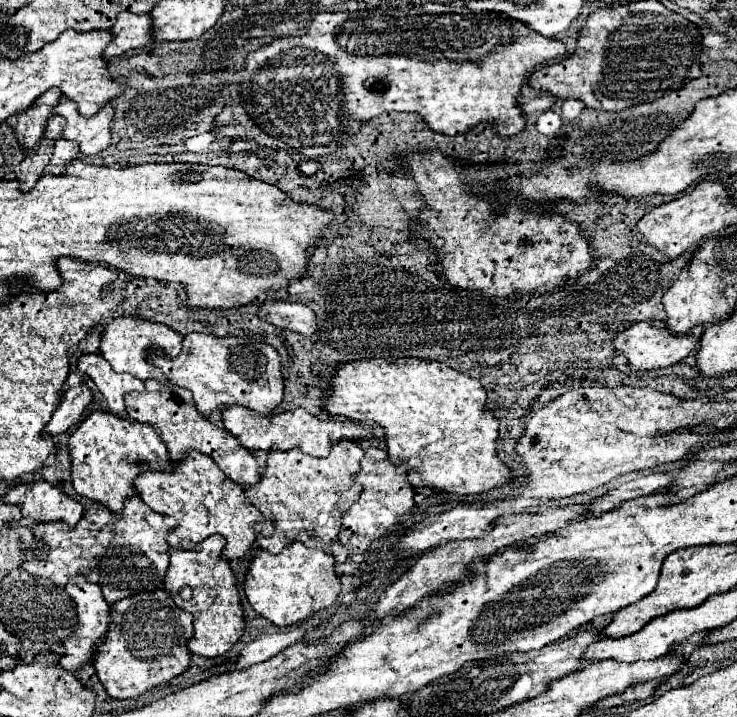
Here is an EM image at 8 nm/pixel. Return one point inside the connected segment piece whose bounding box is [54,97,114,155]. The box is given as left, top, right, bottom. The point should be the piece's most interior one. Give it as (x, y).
(93, 135)

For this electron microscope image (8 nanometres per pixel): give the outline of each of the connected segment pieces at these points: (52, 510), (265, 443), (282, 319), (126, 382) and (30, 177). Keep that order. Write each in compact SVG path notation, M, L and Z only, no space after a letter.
M46 481L14 487L6 493L4 499L20 507L22 519L18 523L30 529L40 523L52 523L58 519L64 521L68 527L76 527L76 523L84 515L84 507L78 501Z
M230 407L222 411L222 419L224 419L224 427L234 437L238 437L238 441L248 449L288 451L288 449L300 447L300 451L312 457L326 457L334 443L344 441L344 439L350 441L350 431L356 431L356 435L362 435L360 431L364 431L364 435L372 431L372 427L352 423L352 421L322 421L304 409L294 409L294 411L278 413L278 415L260 415L246 407Z
M266 299L266 313L270 317L270 323L296 331L302 337L314 337L318 331L318 317L314 311L302 303L292 301L274 301Z
M84 355L78 361L78 369L84 371L100 389L104 399L108 401L110 413L124 417L124 395L132 393L134 389L144 389L144 383L126 373L114 373L112 367L100 355Z
M44 141L34 155L28 155L20 165L14 167L16 179L20 179L22 192L30 191L38 183L38 179L42 177L42 171L48 165L52 153L54 153L54 143Z

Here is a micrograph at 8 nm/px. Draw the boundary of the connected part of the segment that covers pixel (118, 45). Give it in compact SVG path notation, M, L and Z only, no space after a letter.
M120 13L116 17L116 25L110 29L114 35L114 41L110 43L110 49L106 49L108 57L118 57L126 51L146 47L154 39L154 21L150 13L136 15L136 13Z

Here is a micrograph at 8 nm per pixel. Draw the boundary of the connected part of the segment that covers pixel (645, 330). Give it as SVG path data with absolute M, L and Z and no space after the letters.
M640 321L636 325L632 325L630 329L622 331L616 335L614 339L614 349L618 353L622 353L624 357L628 357L628 367L632 371L654 371L654 369L664 369L670 365L676 365L678 361L686 359L690 353L696 351L698 345L698 337L694 333L670 333L664 325L664 321Z

